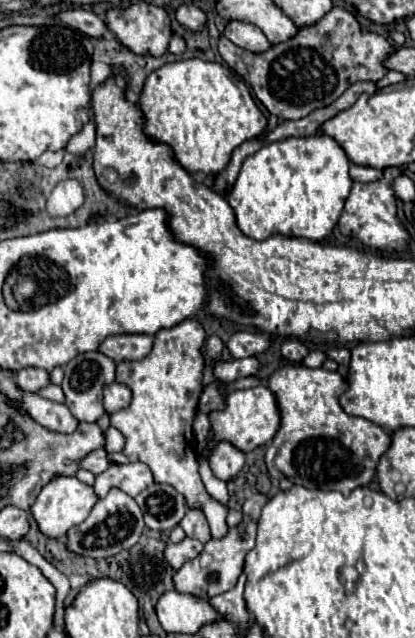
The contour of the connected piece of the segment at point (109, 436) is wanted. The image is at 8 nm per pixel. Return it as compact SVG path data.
M109 426L109 430L105 432L105 450L107 452L117 452L121 448L123 448L123 434L117 428Z

